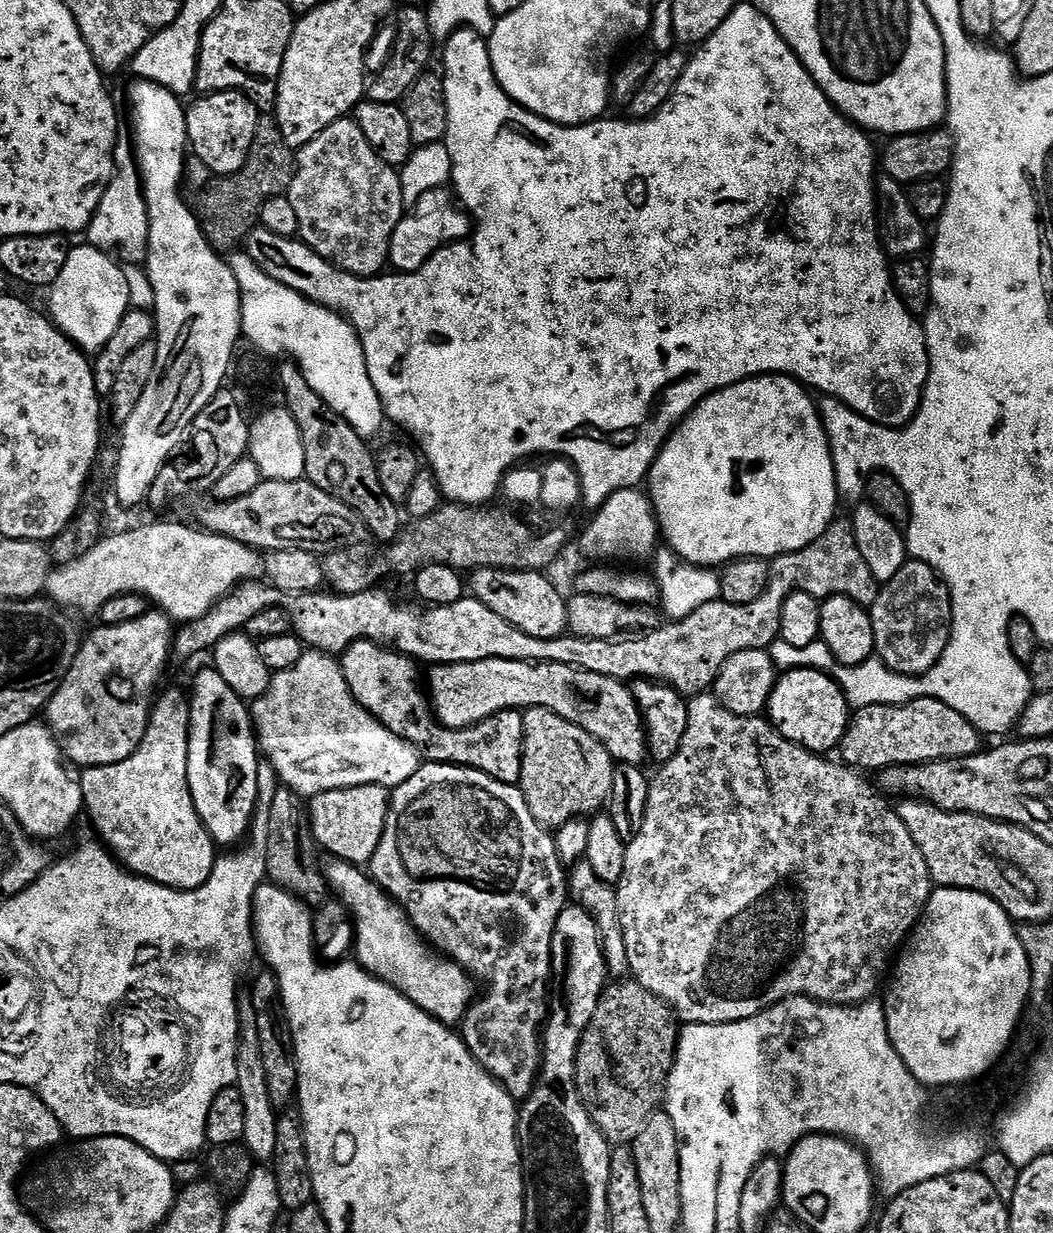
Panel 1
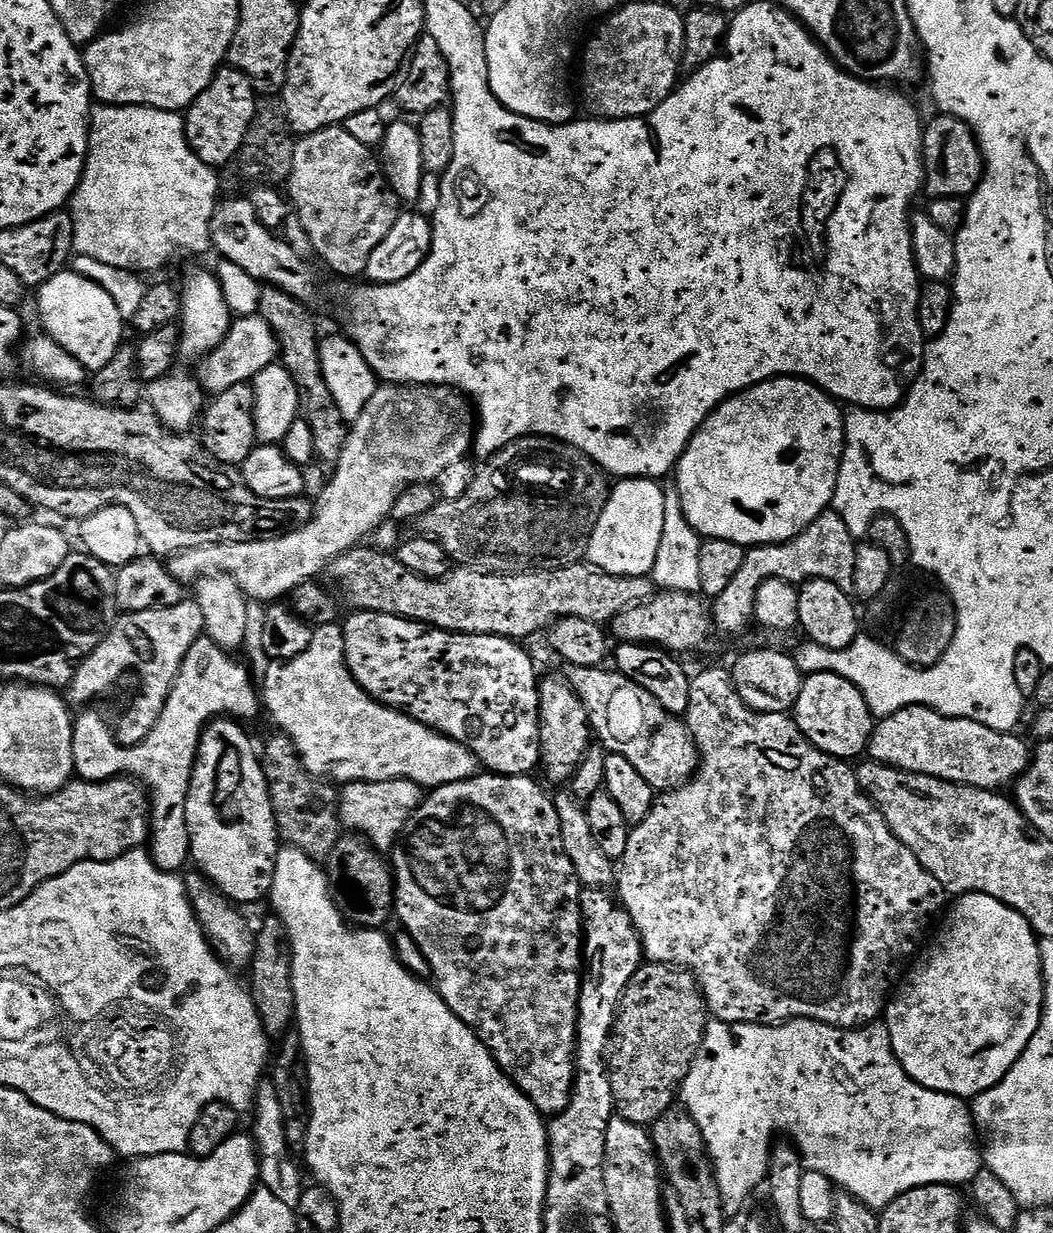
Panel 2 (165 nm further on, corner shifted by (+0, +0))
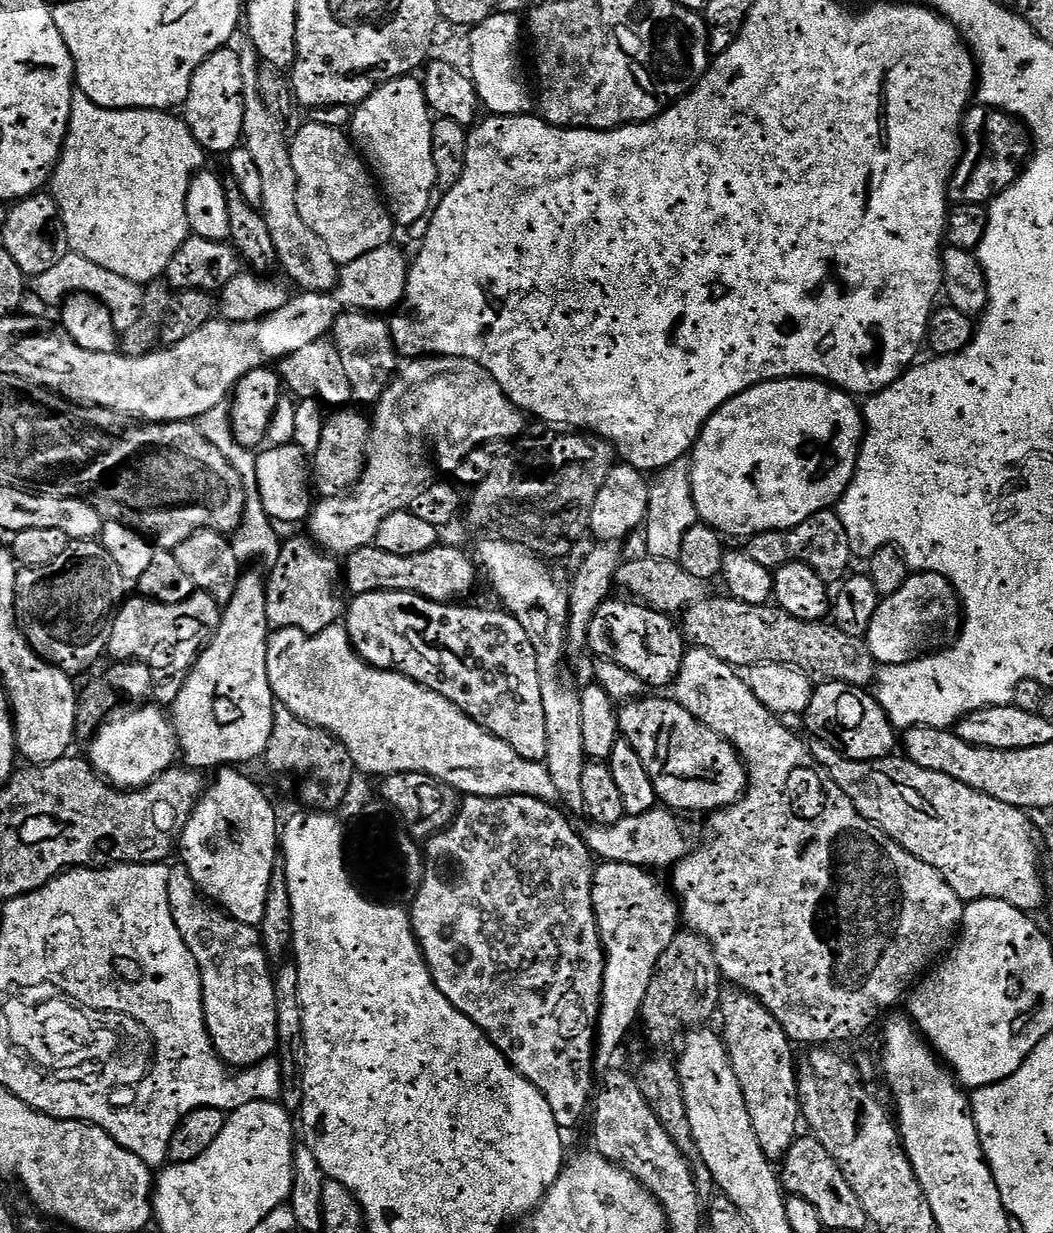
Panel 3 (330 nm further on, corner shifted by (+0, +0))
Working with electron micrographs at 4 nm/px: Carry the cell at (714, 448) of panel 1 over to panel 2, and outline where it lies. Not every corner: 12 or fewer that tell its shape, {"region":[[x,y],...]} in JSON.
{"region":[[730,396],[674,469],[701,538],[781,544],[829,511],[841,405]]}

